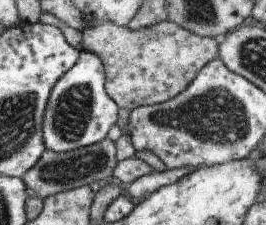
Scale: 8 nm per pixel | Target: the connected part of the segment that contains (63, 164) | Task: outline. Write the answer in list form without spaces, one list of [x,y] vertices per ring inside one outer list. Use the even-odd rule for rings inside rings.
[[[106,138],[96,144],[63,153],[55,153],[45,148],[34,163],[34,166],[29,168],[21,176],[21,179],[29,194],[34,194],[44,200],[47,196],[63,190],[73,189],[80,185],[88,185],[90,182],[99,180],[107,181],[108,178],[112,177],[113,166],[118,161],[114,153],[113,142]]]

